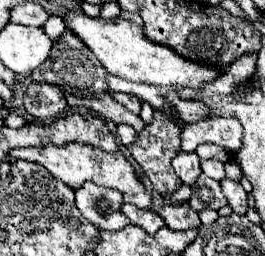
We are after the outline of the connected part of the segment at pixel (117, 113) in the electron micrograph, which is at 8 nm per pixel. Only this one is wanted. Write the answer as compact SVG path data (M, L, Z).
M97 94L93 98L75 98L75 96L67 96L67 102L71 106L85 106L89 110L95 110L97 114L113 120L116 125L126 124L134 128L136 132L140 132L145 125L139 115L129 112L125 106L117 104L113 100L111 94Z

